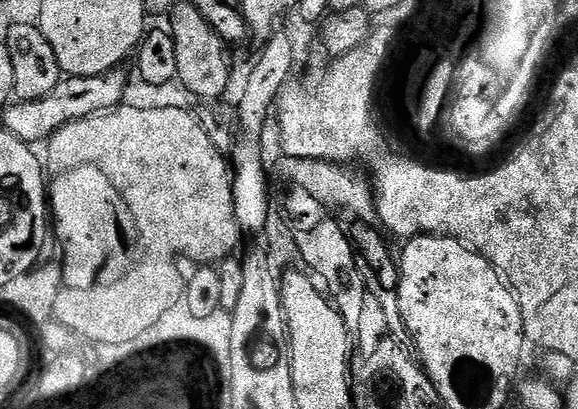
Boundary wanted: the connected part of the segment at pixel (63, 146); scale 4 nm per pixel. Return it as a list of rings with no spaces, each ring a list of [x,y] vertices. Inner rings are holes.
[[[119,106],[109,112],[99,112],[97,116],[82,118],[56,130],[56,134],[48,141],[50,149],[44,156],[44,168],[48,181],[48,208],[52,219],[53,235],[63,238],[80,236],[80,264],[84,274],[80,272],[71,276],[71,283],[66,290],[60,290],[56,302],[52,306],[53,319],[68,327],[74,335],[83,341],[90,340],[93,345],[98,343],[116,343],[131,341],[139,337],[139,332],[159,317],[171,315],[183,303],[186,291],[184,272],[178,269],[178,259],[191,260],[194,266],[214,266],[219,262],[233,257],[239,251],[238,240],[243,234],[236,222],[234,209],[234,185],[228,160],[222,157],[219,145],[210,133],[202,127],[193,111],[184,109],[140,110],[129,106]]]

